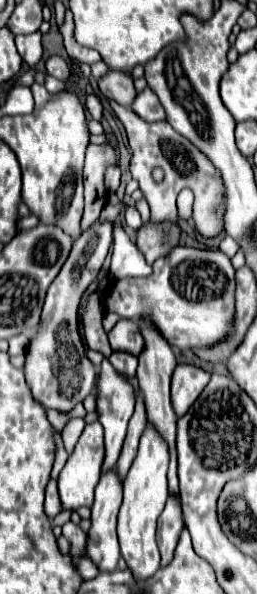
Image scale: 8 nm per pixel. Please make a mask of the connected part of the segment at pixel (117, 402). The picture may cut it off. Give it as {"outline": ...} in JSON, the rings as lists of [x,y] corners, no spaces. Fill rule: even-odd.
{"outline":[[[104,358],[101,363],[101,375],[97,381],[97,411],[99,411],[99,423],[105,429],[105,461],[103,461],[103,473],[107,473],[111,467],[115,467],[121,447],[123,447],[123,439],[127,433],[127,423],[133,415],[133,407],[135,407],[135,393],[133,387],[129,385],[129,381],[119,375],[119,371],[115,371],[109,363],[109,359]]]}

